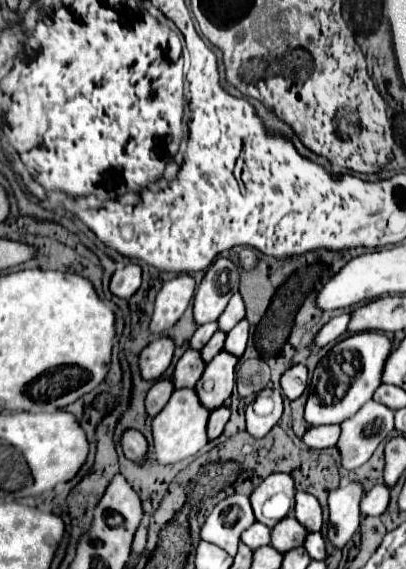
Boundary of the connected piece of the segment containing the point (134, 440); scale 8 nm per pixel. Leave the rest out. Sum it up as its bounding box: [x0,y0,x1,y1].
[121,430,147,462]

